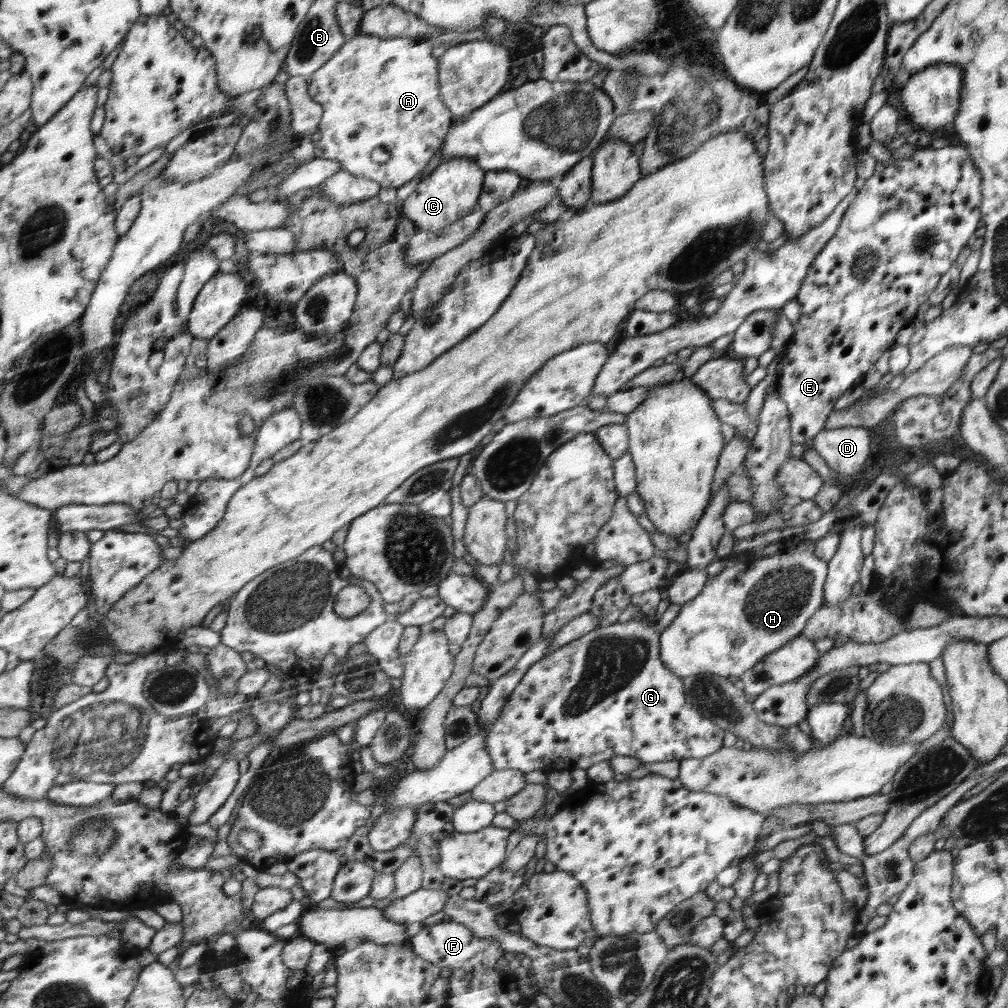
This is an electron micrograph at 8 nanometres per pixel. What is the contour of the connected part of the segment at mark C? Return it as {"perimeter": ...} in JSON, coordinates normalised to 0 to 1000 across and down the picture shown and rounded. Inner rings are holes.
{"perimeter":[[[466,156],[438,158],[432,169],[418,179],[413,188],[397,201],[399,215],[409,218],[417,229],[436,229],[446,225],[452,218],[472,208],[480,175],[480,169]]]}

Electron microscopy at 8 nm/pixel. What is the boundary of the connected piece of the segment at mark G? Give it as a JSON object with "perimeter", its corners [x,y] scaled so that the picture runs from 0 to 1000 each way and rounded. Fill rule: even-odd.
{"perimeter":[[[631,615],[617,618],[609,618],[597,623],[589,623],[583,629],[579,629],[563,637],[562,641],[554,643],[545,651],[540,651],[532,657],[518,672],[518,675],[508,689],[504,690],[504,696],[500,698],[492,716],[484,724],[483,744],[488,750],[490,764],[516,763],[520,766],[530,766],[530,764],[540,764],[543,767],[548,765],[565,765],[569,762],[585,762],[589,758],[597,757],[598,754],[606,754],[610,750],[631,751],[637,757],[651,757],[655,755],[665,755],[682,752],[698,752],[709,748],[717,740],[718,725],[702,711],[698,711],[692,704],[689,704],[684,697],[683,690],[679,690],[677,675],[675,671],[666,667],[653,651],[653,629],[651,629],[650,619],[639,619],[638,616]]]}

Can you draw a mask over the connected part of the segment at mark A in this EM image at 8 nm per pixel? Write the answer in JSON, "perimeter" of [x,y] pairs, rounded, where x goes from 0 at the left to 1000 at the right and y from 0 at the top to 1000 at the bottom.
{"perimeter":[[[355,35],[341,44],[335,54],[331,55],[328,61],[317,67],[310,76],[306,77],[307,95],[320,106],[320,115],[318,116],[315,129],[317,130],[317,139],[313,141],[312,154],[315,157],[325,157],[333,159],[337,163],[337,168],[347,172],[351,176],[360,176],[371,179],[379,186],[389,186],[396,188],[409,177],[413,177],[421,165],[431,157],[433,149],[438,145],[440,135],[444,131],[444,125],[448,123],[448,111],[439,103],[438,85],[436,81],[436,60],[429,56],[429,48],[425,46],[426,42],[421,42],[419,38],[393,36],[382,39],[368,35]]]}

